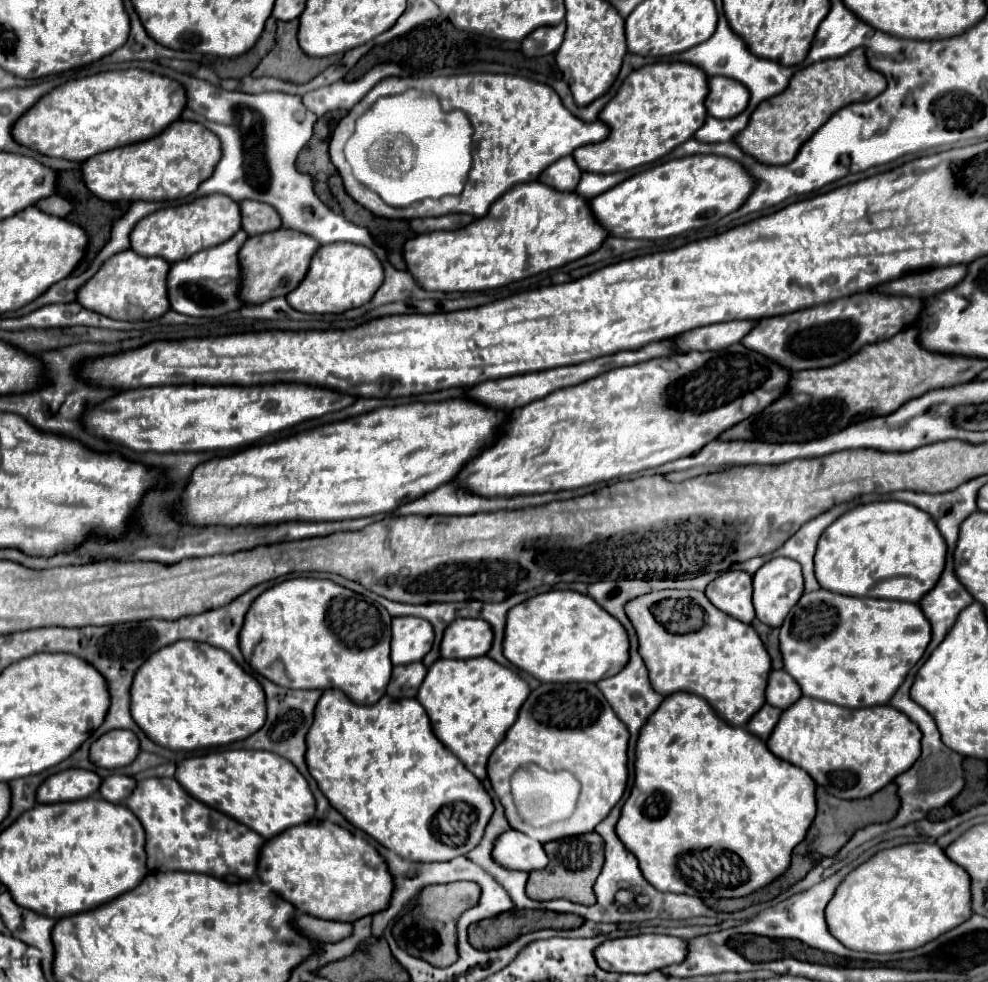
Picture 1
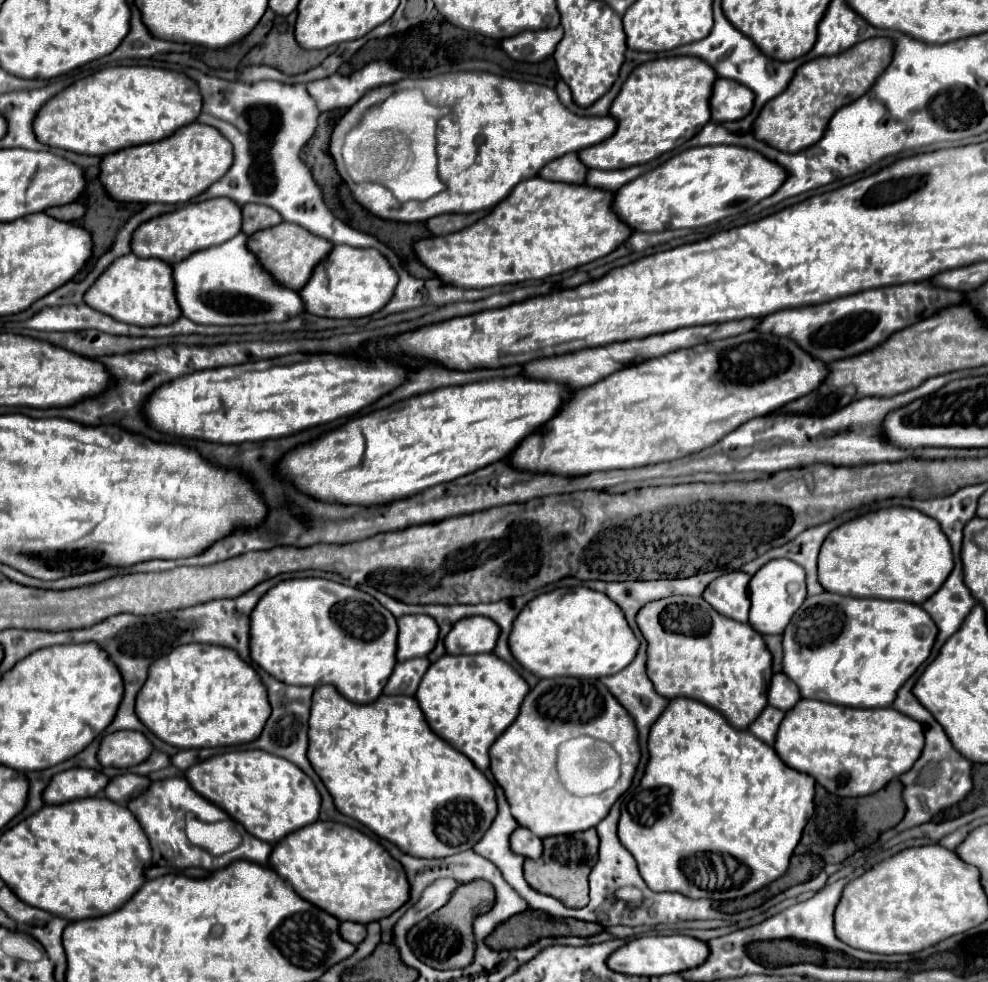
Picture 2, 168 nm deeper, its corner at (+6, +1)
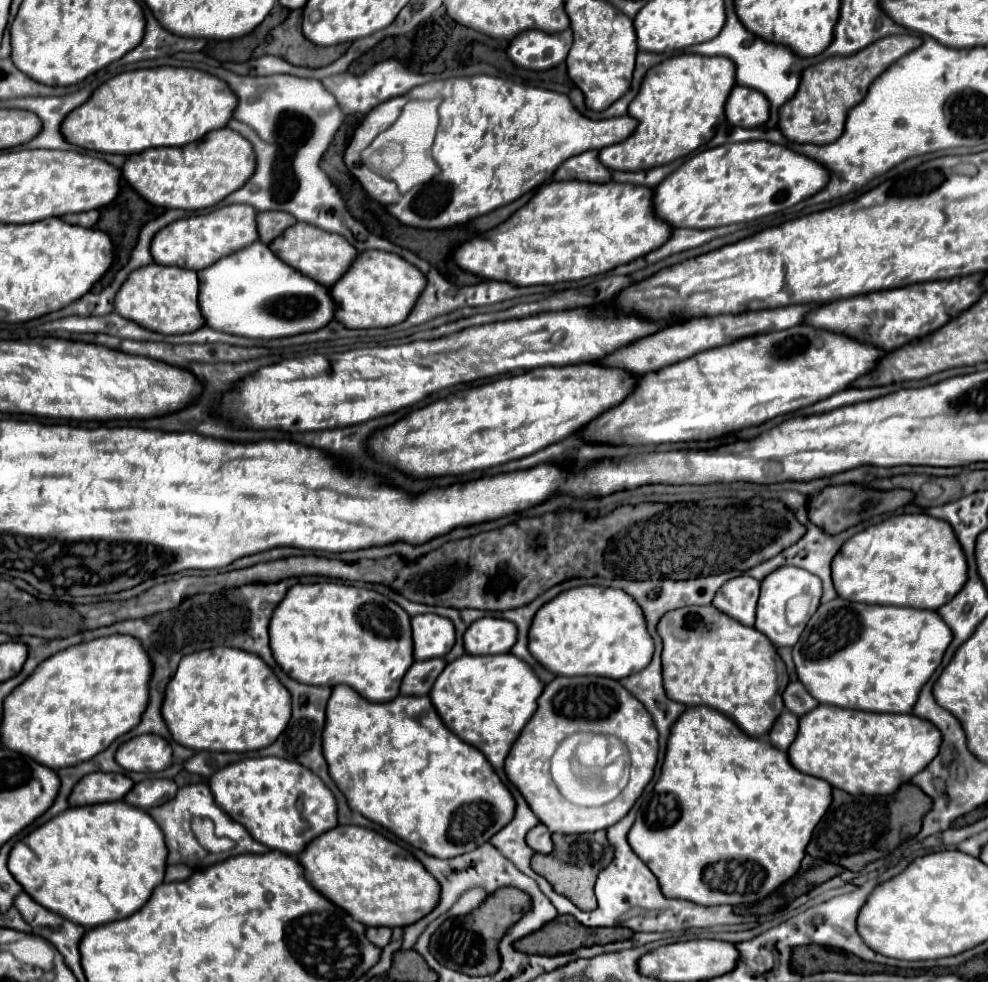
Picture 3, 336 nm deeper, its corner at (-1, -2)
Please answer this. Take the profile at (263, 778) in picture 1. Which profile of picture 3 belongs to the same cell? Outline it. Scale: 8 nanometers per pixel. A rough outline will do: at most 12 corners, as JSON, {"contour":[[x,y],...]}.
{"contour":[[242,759],[216,803],[258,843],[300,855],[338,825],[308,767]]}

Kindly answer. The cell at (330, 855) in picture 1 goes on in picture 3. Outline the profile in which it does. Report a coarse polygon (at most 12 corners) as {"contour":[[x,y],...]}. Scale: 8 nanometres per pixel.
{"contour":[[338,825],[300,855],[368,927],[408,927],[440,883],[408,849]]}

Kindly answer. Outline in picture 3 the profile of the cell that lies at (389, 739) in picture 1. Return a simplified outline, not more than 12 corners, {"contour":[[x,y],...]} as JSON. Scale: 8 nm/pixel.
{"contour":[[338,685],[322,747],[350,809],[428,855],[516,801],[428,695]]}

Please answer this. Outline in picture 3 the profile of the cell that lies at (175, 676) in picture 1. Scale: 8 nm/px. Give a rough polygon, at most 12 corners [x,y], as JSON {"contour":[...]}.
{"contour":[[254,653],[186,655],[162,717],[194,751],[272,745],[290,691]]}

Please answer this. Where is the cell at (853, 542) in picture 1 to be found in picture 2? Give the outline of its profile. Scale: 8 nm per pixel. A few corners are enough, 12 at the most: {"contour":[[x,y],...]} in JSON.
{"contour":[[903,506],[829,532],[819,584],[921,604],[953,568],[939,524]]}

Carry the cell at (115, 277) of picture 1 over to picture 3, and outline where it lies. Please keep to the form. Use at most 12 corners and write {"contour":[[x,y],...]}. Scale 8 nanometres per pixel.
{"contour":[[152,263],[126,279],[116,313],[164,335],[206,325],[198,277]]}

